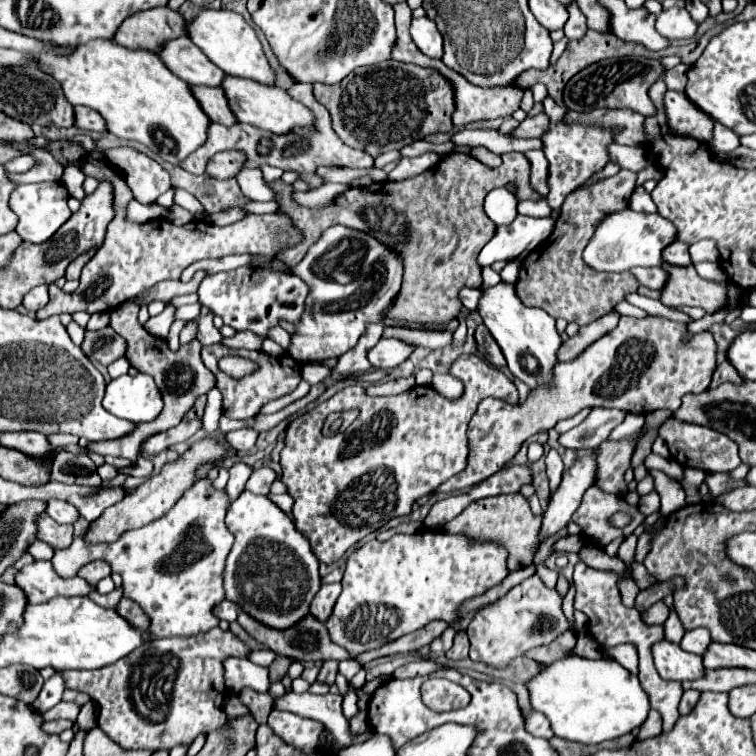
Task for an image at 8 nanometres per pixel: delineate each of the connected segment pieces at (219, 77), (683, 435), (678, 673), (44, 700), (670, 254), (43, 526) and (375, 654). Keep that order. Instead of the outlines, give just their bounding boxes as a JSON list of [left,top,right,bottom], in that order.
[[160,37,226,87],[660,415,740,473],[652,641,706,681],[32,673,64,713],[662,241,692,265],[36,513,74,550],[358,621,448,665]]

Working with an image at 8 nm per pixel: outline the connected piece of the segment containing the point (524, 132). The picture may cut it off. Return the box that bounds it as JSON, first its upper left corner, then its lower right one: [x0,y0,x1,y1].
[512,113,550,137]

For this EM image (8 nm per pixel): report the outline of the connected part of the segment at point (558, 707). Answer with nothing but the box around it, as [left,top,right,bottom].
[524,657,650,745]

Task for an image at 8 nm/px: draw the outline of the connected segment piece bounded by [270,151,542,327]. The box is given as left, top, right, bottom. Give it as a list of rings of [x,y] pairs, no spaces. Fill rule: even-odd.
[[[516,151],[504,153],[502,165],[496,169],[482,165],[472,155],[450,153],[422,175],[402,183],[384,181],[372,183],[368,187],[352,187],[332,203],[316,209],[300,207],[294,203],[290,197],[292,185],[286,185],[282,179],[278,179],[270,183],[270,187],[278,193],[276,201],[280,203],[280,211],[290,213],[294,225],[298,225],[304,233],[304,241],[292,249],[284,249],[278,259],[282,259],[288,267],[298,265],[310,245],[314,245],[322,231],[332,225],[364,231],[402,257],[402,287],[388,317],[404,325],[416,323],[418,327],[442,327],[456,319],[462,309],[458,295],[460,289],[480,287],[482,283],[482,269],[476,263],[476,257],[496,231],[496,225],[486,217],[482,209],[484,197],[492,189],[506,187],[510,183],[516,187],[518,201],[542,199],[542,195],[536,193],[530,185],[530,161],[524,153]],[[418,203],[422,203],[422,207],[418,207]]]

